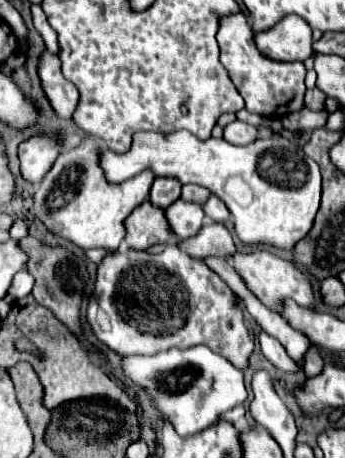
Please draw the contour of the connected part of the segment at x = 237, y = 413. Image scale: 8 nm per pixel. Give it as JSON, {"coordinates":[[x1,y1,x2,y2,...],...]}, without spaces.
{"coordinates":[[237,406,237,408,233,408,233,410,229,410,229,412,225,412,223,416,219,416,217,418,217,422,231,422,235,428,239,428,239,430,243,430,243,428,247,428,247,422,245,422,245,408,243,406]]}

